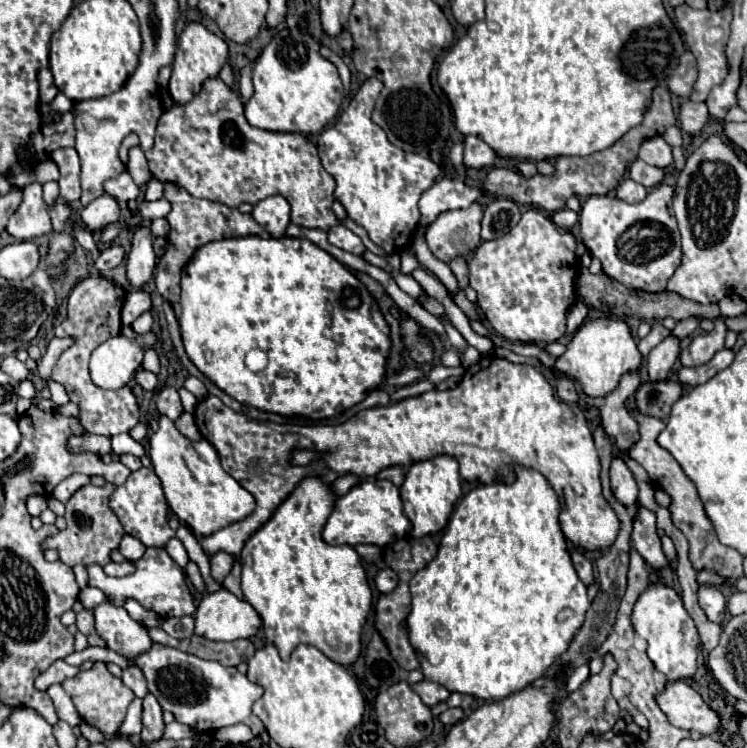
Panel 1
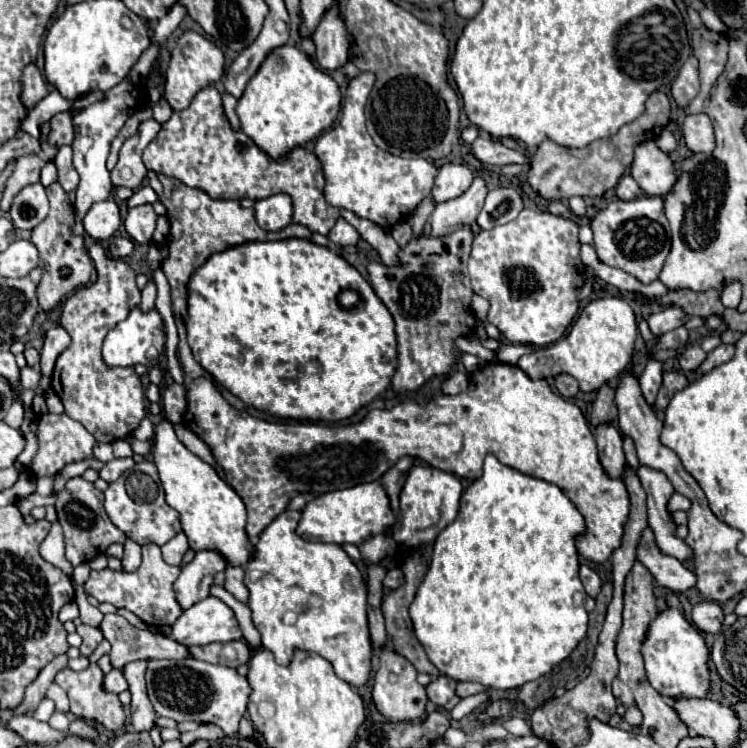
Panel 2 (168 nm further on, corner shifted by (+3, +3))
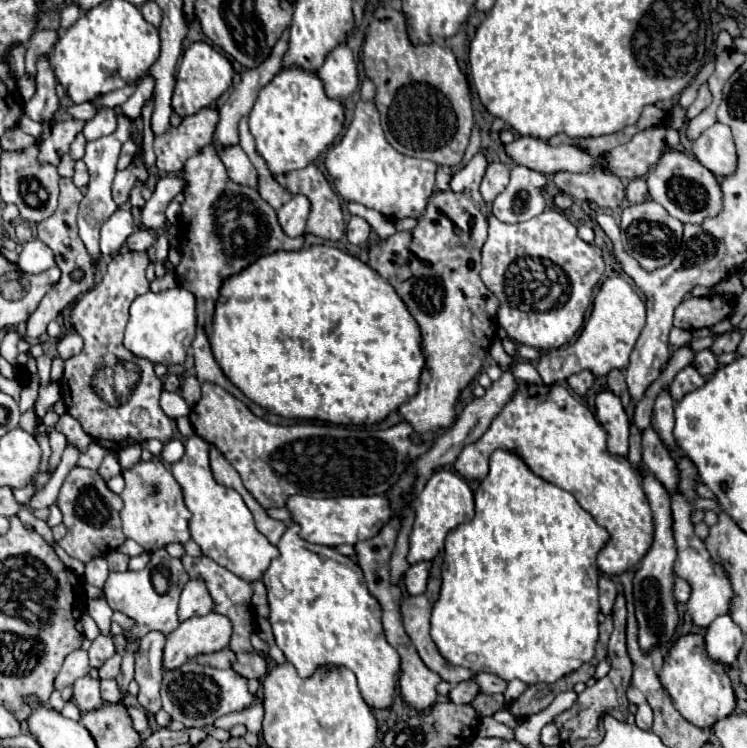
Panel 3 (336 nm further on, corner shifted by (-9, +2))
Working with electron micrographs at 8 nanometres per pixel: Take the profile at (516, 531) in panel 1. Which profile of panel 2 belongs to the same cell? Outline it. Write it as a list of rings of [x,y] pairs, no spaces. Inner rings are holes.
[[[492,454],[484,460],[484,472],[478,480],[474,480],[460,498],[460,510],[452,524],[448,524],[434,542],[432,562],[428,572],[422,578],[422,584],[416,590],[414,602],[410,606],[410,618],[414,624],[414,634],[418,642],[424,646],[430,662],[444,674],[450,676],[456,682],[478,682],[488,690],[510,690],[520,688],[524,682],[536,680],[542,674],[550,672],[556,664],[560,664],[564,658],[570,656],[570,652],[576,648],[576,644],[584,638],[588,628],[588,612],[586,612],[586,592],[582,588],[582,582],[578,578],[578,552],[574,546],[574,538],[584,532],[584,518],[576,510],[576,506],[564,496],[564,492],[540,478],[522,474],[510,466],[504,466],[498,462]]]

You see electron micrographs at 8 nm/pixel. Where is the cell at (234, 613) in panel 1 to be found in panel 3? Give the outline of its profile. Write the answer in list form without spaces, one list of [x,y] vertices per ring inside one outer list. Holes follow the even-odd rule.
[[[208,613],[204,617],[192,617],[178,625],[176,631],[166,635],[164,669],[182,667],[196,655],[214,653],[228,647],[232,635],[232,623],[228,617]]]

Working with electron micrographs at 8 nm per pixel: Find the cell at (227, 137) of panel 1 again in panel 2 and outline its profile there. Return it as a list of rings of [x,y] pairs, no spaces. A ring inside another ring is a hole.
[[[214,84],[202,88],[194,96],[194,100],[190,102],[190,106],[186,110],[172,112],[172,118],[162,124],[162,130],[158,132],[158,136],[144,148],[142,160],[148,170],[172,176],[190,188],[204,190],[208,196],[212,196],[216,200],[242,200],[242,198],[262,200],[266,196],[284,192],[292,198],[292,204],[294,204],[292,220],[296,224],[308,226],[312,232],[328,234],[340,216],[338,208],[330,206],[324,198],[324,172],[322,172],[322,166],[320,166],[320,160],[316,158],[316,154],[304,146],[296,146],[282,160],[276,160],[276,158],[264,154],[264,150],[260,150],[256,146],[256,142],[252,142],[252,138],[248,138],[242,130],[234,130],[230,126],[230,122],[224,114],[224,108],[222,108],[222,96]]]

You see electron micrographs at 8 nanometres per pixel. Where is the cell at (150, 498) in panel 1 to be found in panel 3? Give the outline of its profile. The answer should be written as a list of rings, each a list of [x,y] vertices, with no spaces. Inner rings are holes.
[[[160,459],[140,461],[130,469],[122,469],[122,477],[126,481],[126,489],[122,491],[124,507],[120,511],[120,517],[124,535],[128,539],[136,541],[148,553],[162,549],[170,543],[186,543],[190,539],[188,521],[192,513],[184,505],[180,485]]]

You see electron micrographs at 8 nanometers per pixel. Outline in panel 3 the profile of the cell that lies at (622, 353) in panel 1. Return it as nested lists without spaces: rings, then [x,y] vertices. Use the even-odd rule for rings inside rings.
[[[606,279],[602,283],[598,295],[594,297],[592,313],[590,313],[580,337],[564,349],[544,353],[540,357],[540,363],[536,369],[542,375],[546,385],[562,383],[572,373],[578,373],[584,369],[592,371],[596,377],[602,377],[612,369],[626,369],[630,351],[634,349],[634,343],[644,327],[644,321],[646,321],[644,301],[630,287],[630,283],[624,279]]]

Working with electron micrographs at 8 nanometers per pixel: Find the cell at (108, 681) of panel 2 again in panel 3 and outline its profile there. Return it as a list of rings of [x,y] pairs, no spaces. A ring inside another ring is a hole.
[[[114,679],[100,681],[100,693],[102,693],[102,699],[106,703],[118,703],[120,701],[120,689],[118,689]]]

